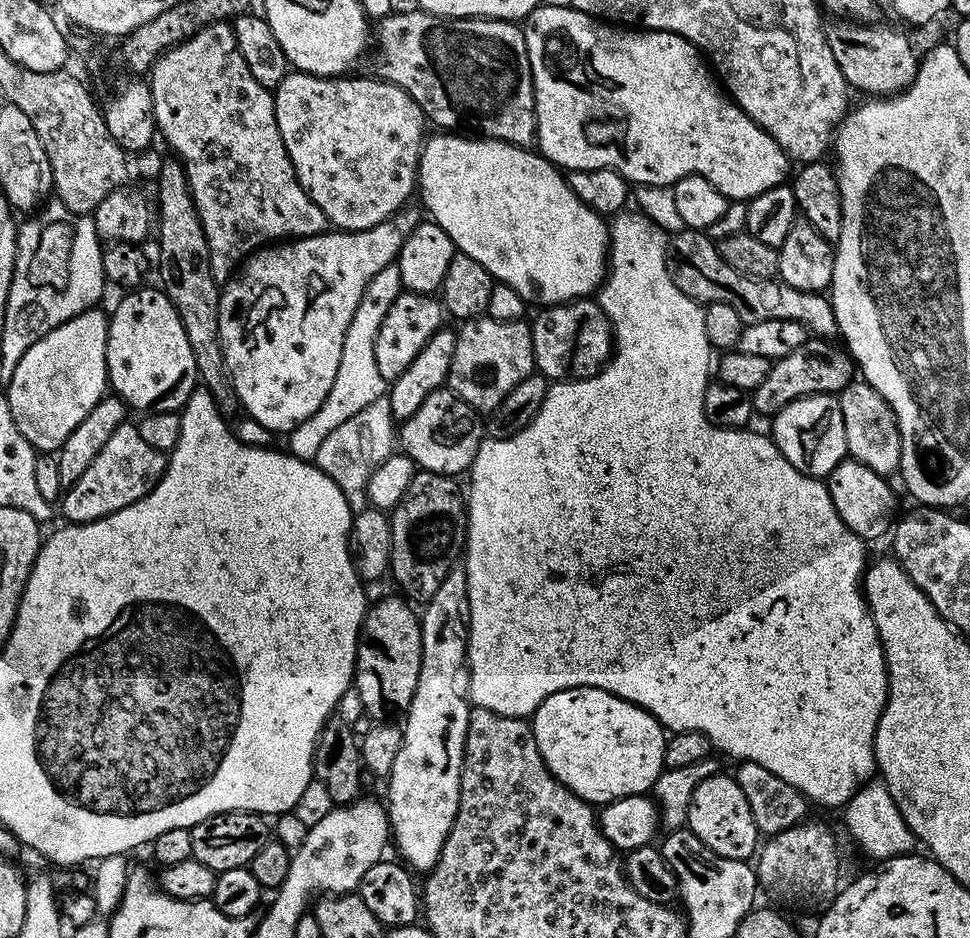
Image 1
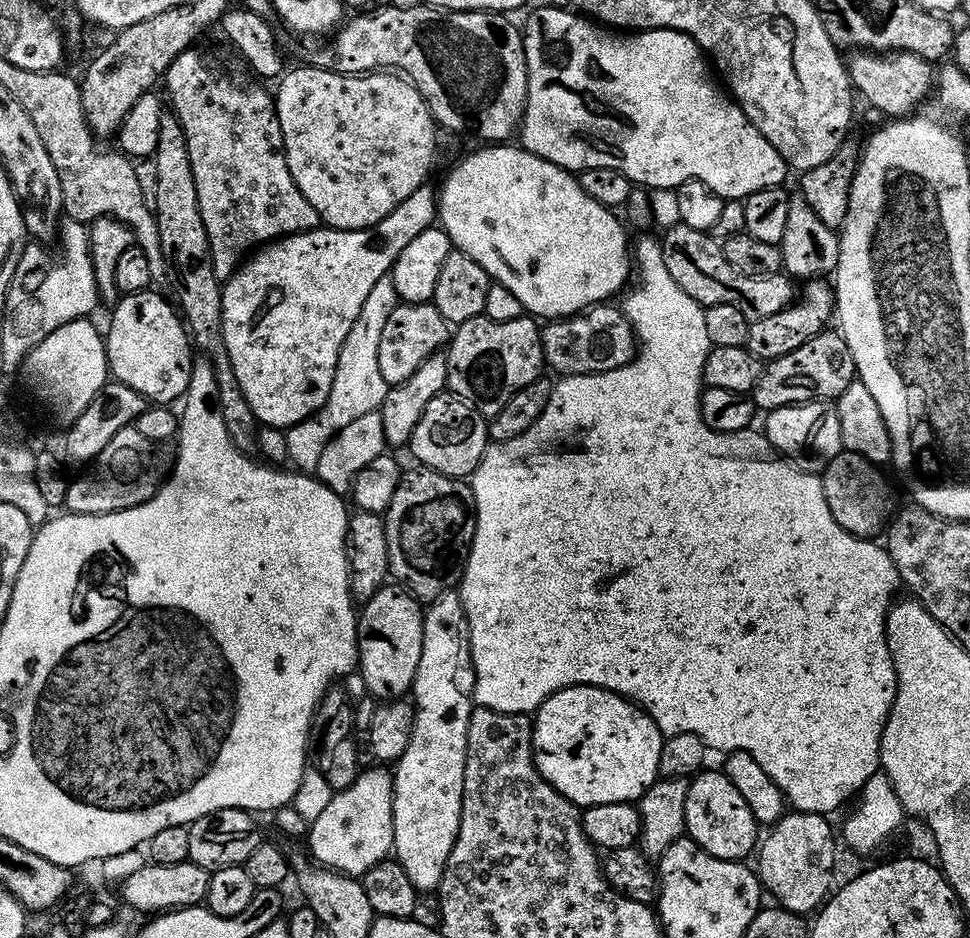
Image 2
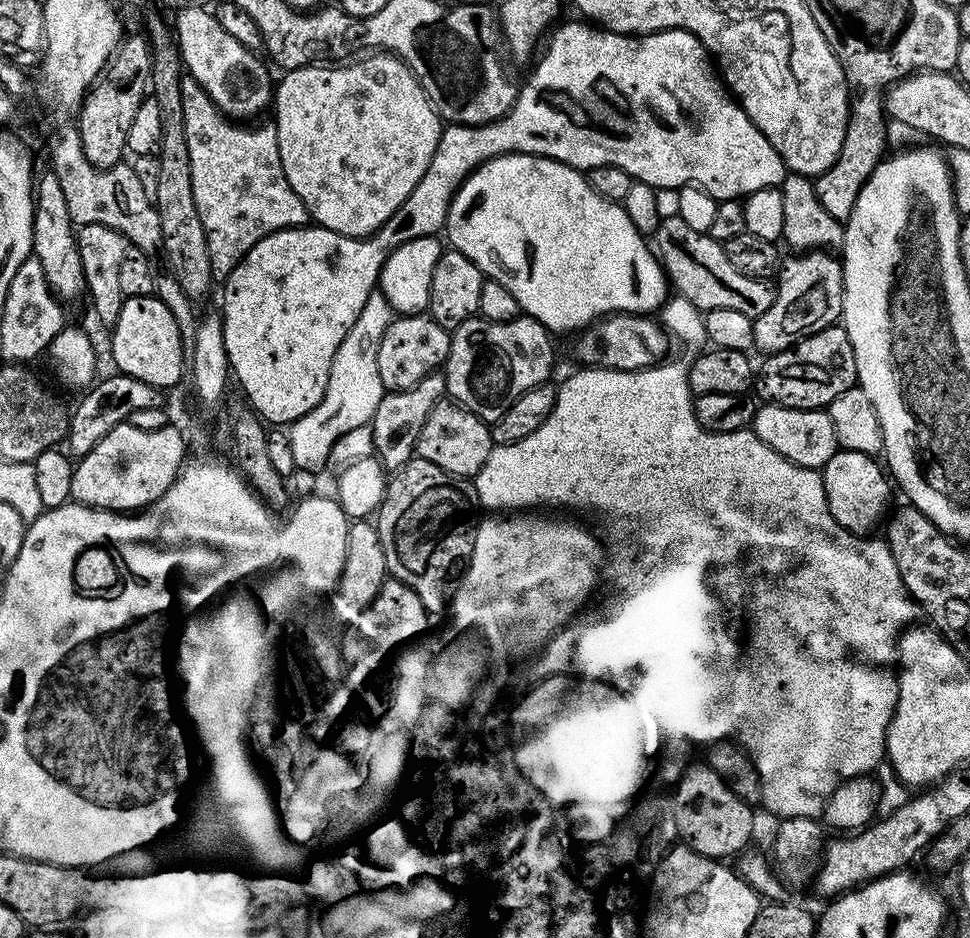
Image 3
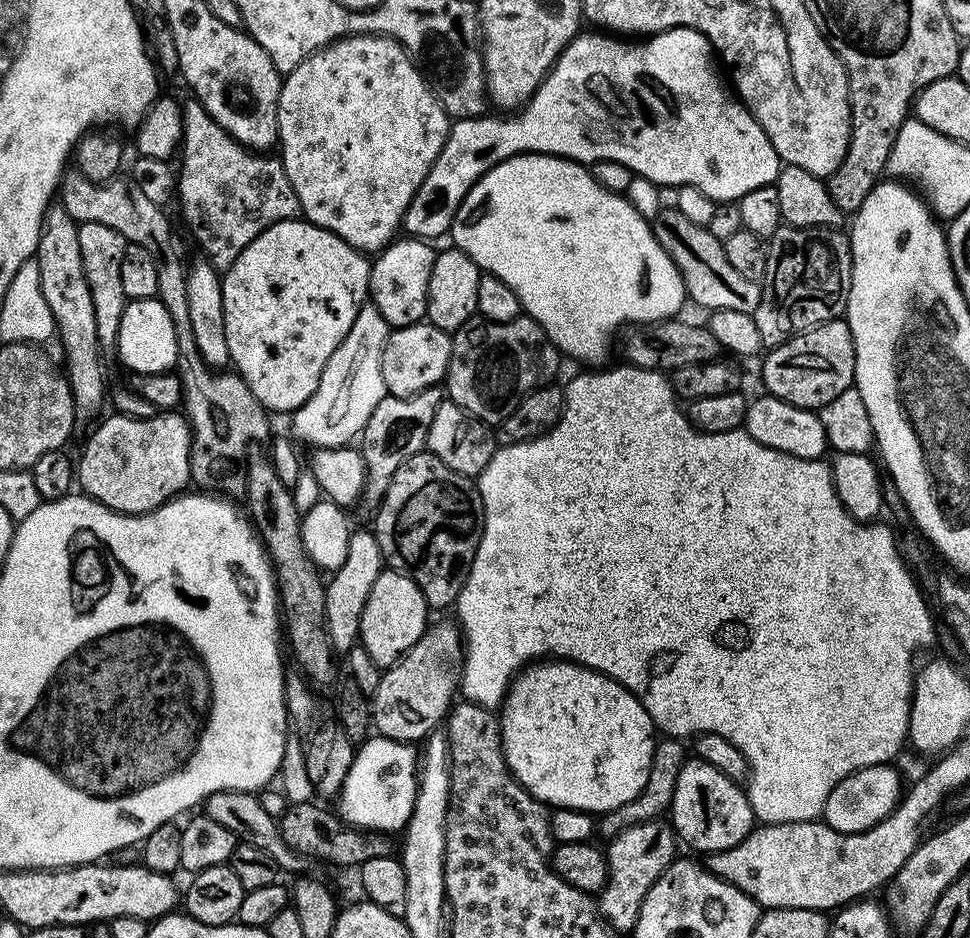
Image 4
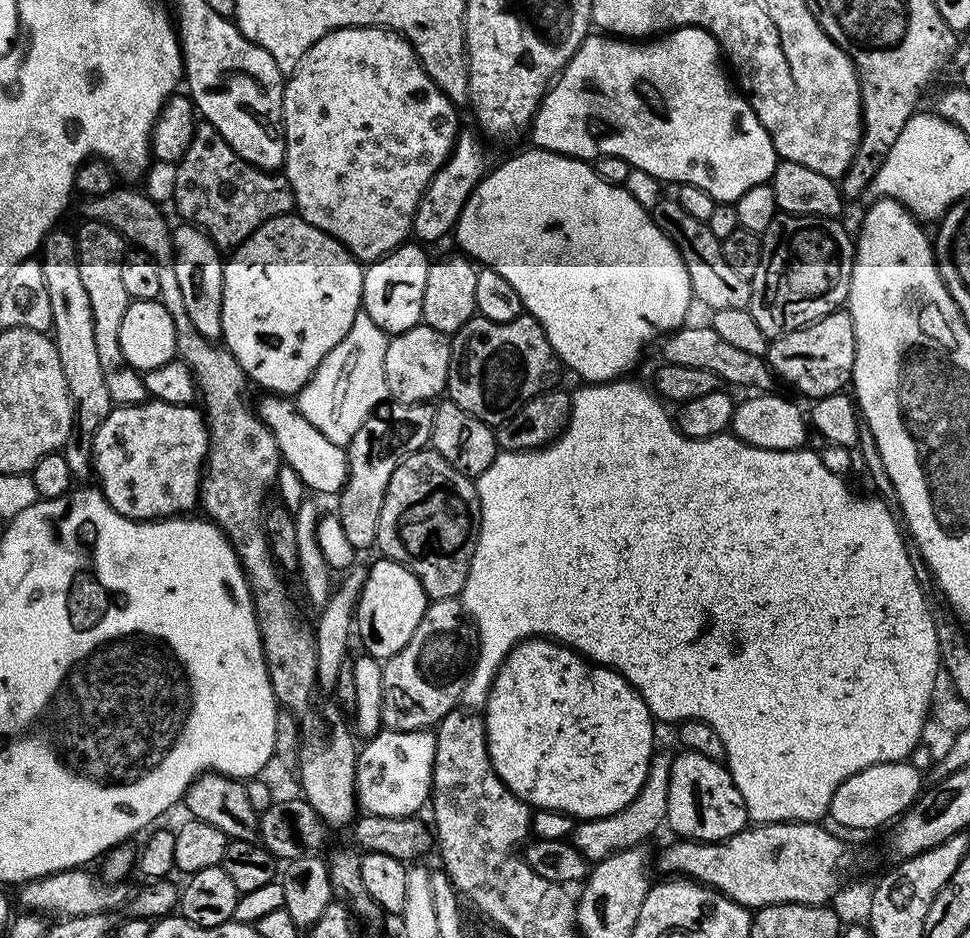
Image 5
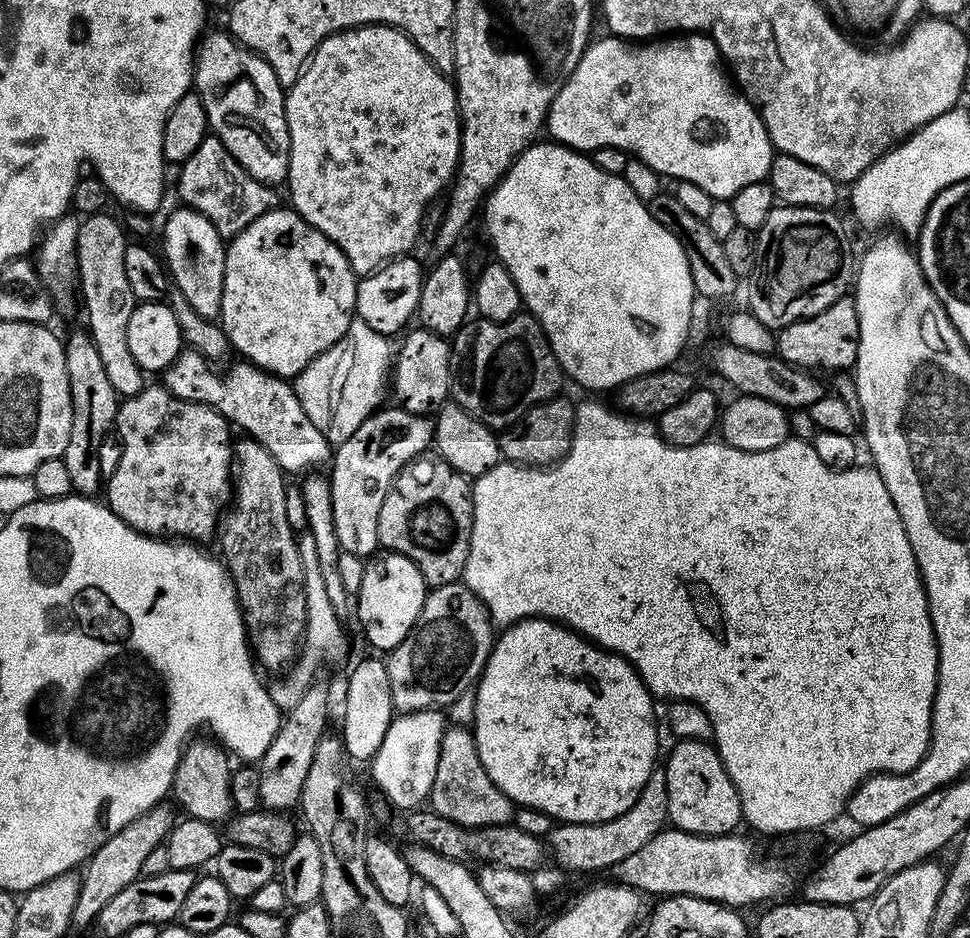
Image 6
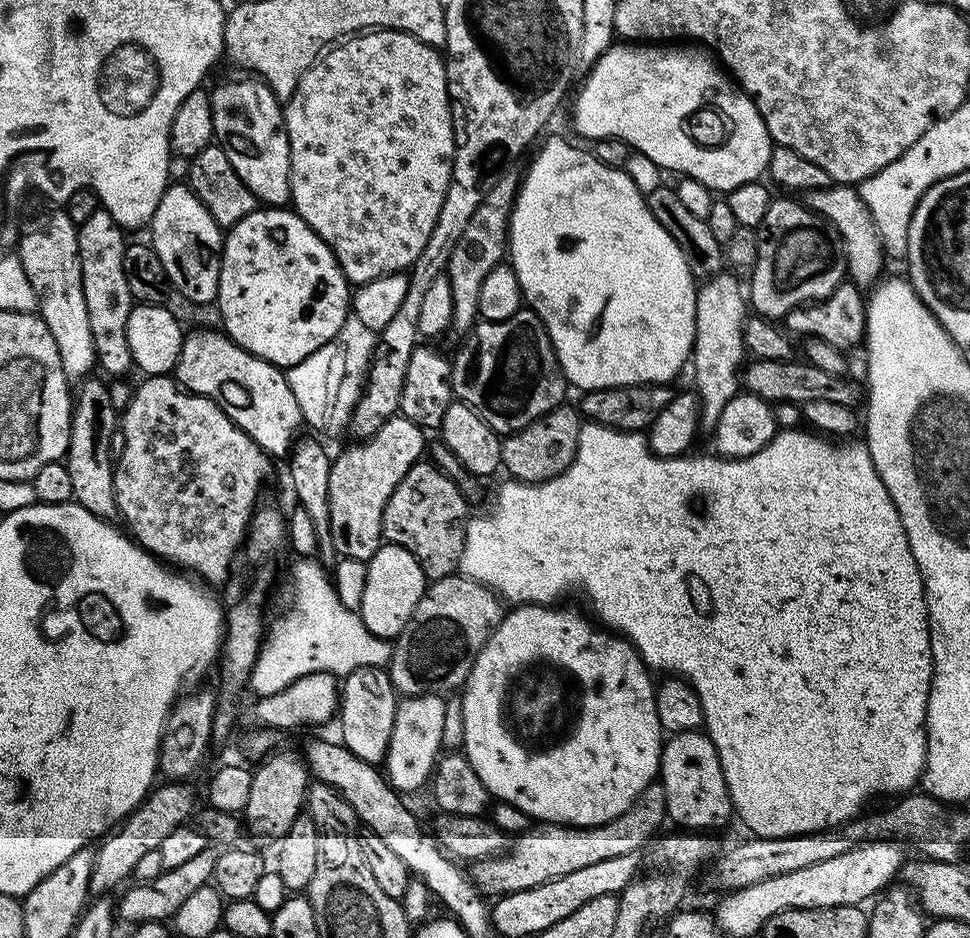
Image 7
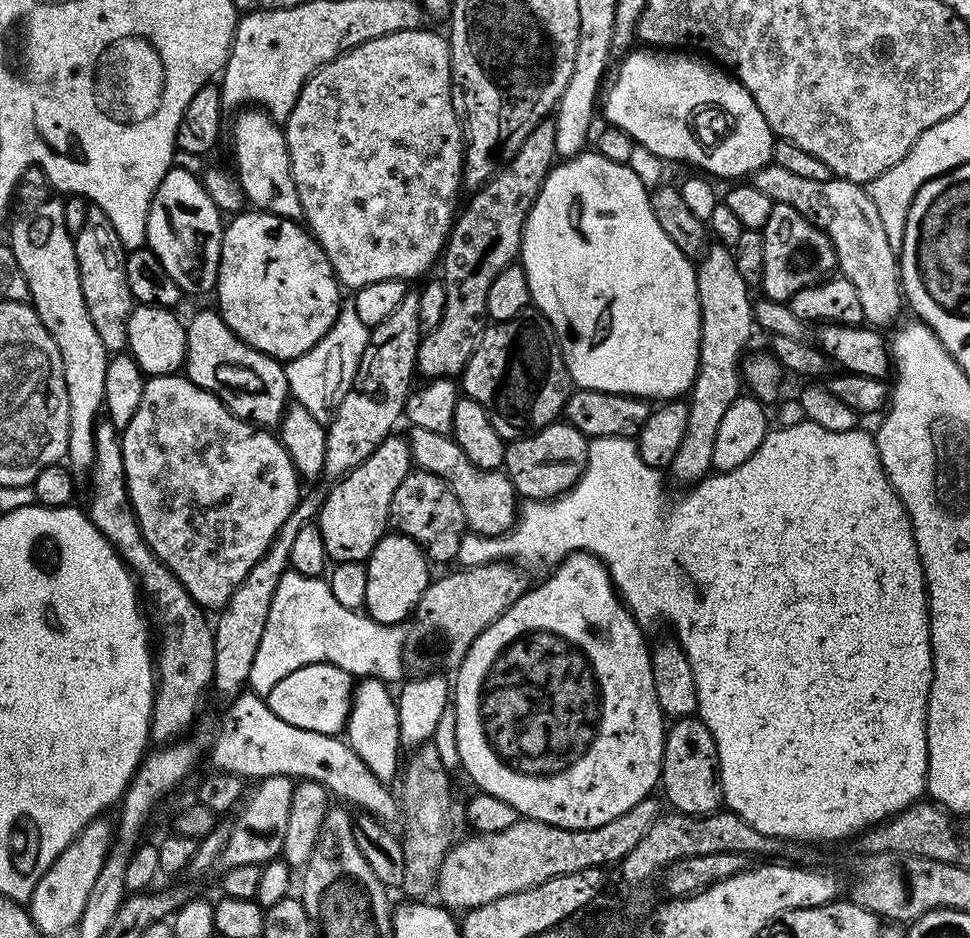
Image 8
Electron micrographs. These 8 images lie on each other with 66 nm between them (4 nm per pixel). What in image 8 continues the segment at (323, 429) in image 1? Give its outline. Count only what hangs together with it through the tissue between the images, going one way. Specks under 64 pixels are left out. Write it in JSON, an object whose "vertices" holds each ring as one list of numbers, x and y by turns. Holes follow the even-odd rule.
{"vertices":[[341,303,334,326,330,326,330,330,326,330,318,343,306,350,306,354,284,364,291,399,304,406,314,418,323,422,331,421,336,407,342,402,342,398,346,398,354,382,358,362,368,345,369,331,362,318,358,318,355,303]]}

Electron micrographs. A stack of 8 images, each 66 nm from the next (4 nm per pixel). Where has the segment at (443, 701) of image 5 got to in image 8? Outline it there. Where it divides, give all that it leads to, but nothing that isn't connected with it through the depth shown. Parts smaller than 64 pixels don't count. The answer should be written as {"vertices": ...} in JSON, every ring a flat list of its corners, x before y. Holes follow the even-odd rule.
{"vertices":[[492,560,489,564,479,564,473,568,461,567,460,572,452,572,449,576,440,576,431,581,426,591,422,594,422,598,416,603,416,610,410,617,410,623,407,625,407,636,405,638,404,646,404,663,407,671,412,674,432,674,437,670,444,670,440,668,449,668,449,670,455,670,459,668,460,663,466,658,466,654,470,650,470,646,474,642,474,638,478,638,478,634,482,634,482,630,486,630,486,626,493,624,495,620,502,615,507,608,514,606,514,602,519,596,523,596,530,587,530,581,526,577,520,576,520,572,515,563,507,560]]}

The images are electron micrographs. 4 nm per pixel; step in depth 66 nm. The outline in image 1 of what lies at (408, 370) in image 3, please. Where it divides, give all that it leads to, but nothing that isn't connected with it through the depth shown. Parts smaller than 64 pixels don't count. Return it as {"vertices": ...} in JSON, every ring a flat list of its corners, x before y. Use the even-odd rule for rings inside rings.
{"vertices":[[401,291,400,296,394,298,394,306,390,306,386,318,382,318,378,338,374,338,374,362,378,362,378,374,382,374,385,382,397,380,410,367,410,362,414,362,422,346,426,346,426,342,430,342,430,338,434,338,434,334,445,324,444,305,435,295]]}

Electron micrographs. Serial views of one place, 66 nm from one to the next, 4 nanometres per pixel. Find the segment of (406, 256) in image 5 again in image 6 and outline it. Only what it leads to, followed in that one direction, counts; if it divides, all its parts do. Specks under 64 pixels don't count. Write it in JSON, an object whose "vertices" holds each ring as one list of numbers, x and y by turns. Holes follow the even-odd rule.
{"vertices":[[405,254,387,261,383,268,369,272,356,285,355,315,362,322,366,322,366,326,378,330,378,334,392,338,395,337,395,332,403,333,413,323,425,273,425,269,420,268,414,257,415,255]]}

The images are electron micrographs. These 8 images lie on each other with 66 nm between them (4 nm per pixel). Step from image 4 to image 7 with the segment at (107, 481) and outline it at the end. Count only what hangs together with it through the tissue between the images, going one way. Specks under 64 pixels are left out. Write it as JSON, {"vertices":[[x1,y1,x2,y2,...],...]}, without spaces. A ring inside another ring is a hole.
{"vertices":[[145,375,144,381,136,388,136,393,132,396,132,401,128,404,128,409,122,412,122,440,124,436,124,449,119,449,118,459,114,467,114,494,116,495,117,513,128,523,127,531,133,541,151,552,153,556,193,577,199,578,205,585,224,584,228,580,228,571,232,568,232,563,236,560,236,548,243,549,248,538,248,529,252,523,252,516,256,513,260,496,260,487,268,480,268,475,272,472,273,457,267,452,263,452,249,436,237,426,210,398,199,396,193,392,186,392,171,375,163,376]]}

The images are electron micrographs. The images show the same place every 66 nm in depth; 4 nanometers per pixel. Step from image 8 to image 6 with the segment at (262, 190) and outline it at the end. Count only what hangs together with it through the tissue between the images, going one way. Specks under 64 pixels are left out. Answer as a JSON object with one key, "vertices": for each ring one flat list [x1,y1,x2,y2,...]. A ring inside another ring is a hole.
{"vertices":[[224,30,221,32,209,31,202,39,197,49,197,56,193,63,193,87,202,98,202,106,208,111,208,126,211,135,217,136,230,150,230,154,250,174,250,178,256,178,262,184,280,186,288,179,288,167,290,166,290,130,286,122,286,90,284,85,278,82,277,75,256,52,250,51]]}

